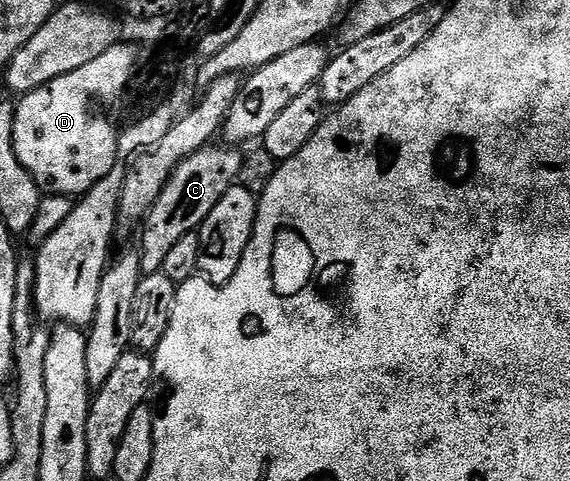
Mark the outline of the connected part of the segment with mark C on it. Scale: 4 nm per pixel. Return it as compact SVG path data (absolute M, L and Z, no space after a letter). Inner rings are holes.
M232 146L216 147L198 150L198 154L186 158L172 171L158 202L154 202L142 224L144 237L138 245L141 273L159 272L162 262L166 262L166 254L170 254L170 250L178 246L186 234L197 231L210 210L218 206L218 198L222 198L222 194L226 194L226 190L233 188L239 181L244 156L236 153L239 151Z

